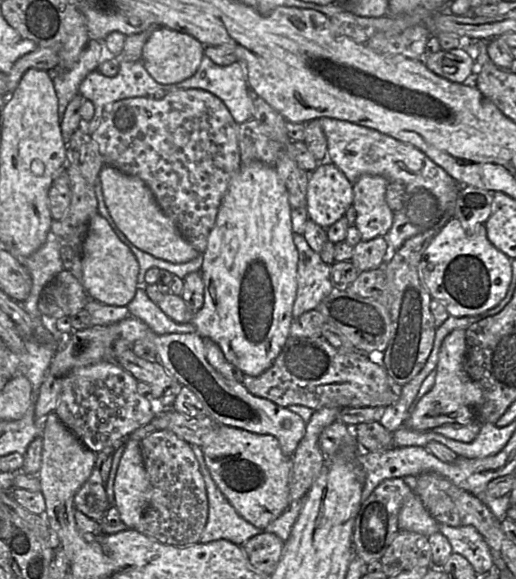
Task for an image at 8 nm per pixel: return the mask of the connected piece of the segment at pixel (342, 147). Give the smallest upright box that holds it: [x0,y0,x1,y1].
[318,118,462,254]

